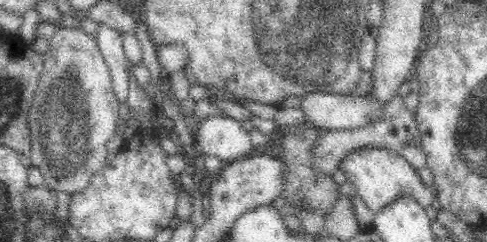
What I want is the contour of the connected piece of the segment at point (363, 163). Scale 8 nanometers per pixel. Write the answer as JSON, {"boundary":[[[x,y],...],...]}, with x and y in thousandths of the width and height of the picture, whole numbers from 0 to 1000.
{"boundary":[[[776,603],[735,612],[698,661],[696,694],[708,707],[713,748],[727,764],[733,806],[768,884],[825,802],[846,810],[871,860],[883,851],[889,831],[891,806],[885,781],[867,752],[854,702],[821,636],[801,612]]]}

